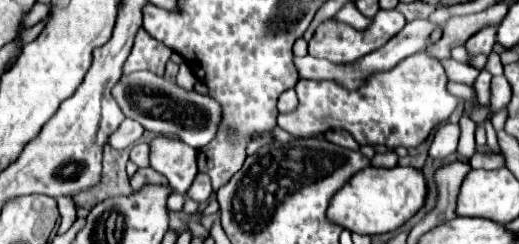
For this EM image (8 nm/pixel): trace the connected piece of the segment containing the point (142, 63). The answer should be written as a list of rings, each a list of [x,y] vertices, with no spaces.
[[[140,28],[136,34],[136,40],[134,40],[134,48],[132,48],[128,60],[124,62],[122,72],[130,74],[136,70],[148,70],[158,76],[164,76],[164,68],[166,68],[166,62],[170,56],[172,56],[172,50],[168,46],[160,44],[144,28]]]

